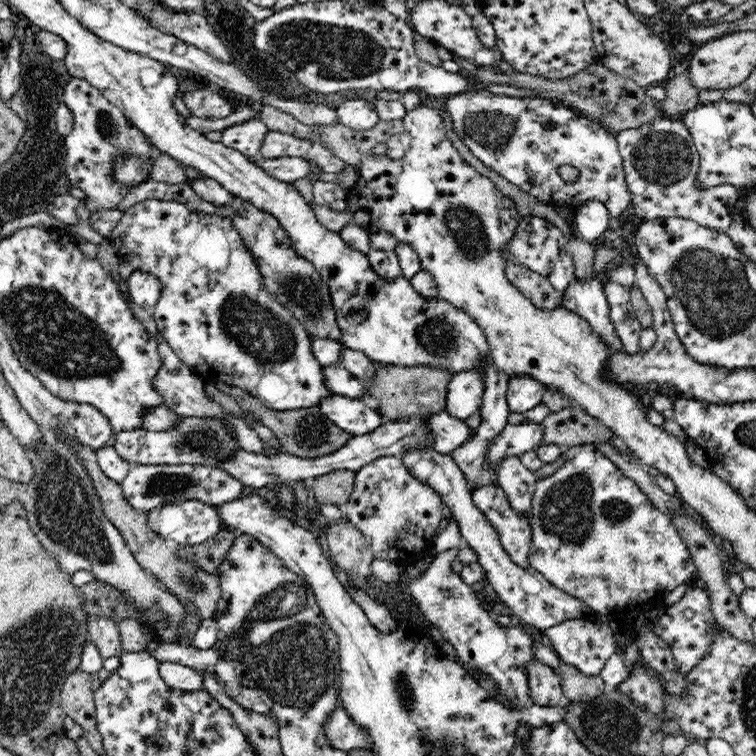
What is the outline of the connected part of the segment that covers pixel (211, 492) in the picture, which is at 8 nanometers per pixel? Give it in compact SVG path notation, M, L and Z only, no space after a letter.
M131 464L127 475L121 482L124 496L130 506L146 516L152 510L166 504L182 504L182 502L188 500L196 500L210 506L219 507L226 502L233 502L245 496L244 486L244 483L229 475L224 469L202 464Z

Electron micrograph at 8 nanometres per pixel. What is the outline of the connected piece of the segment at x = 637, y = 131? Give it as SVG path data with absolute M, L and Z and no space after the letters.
M660 114L652 122L642 124L640 128L620 130L616 133L616 141L618 141L618 152L623 160L627 187L632 195L631 202L635 214L642 221L668 217L692 219L706 228L727 232L730 224L737 217L744 216L745 198L734 185L712 186L712 188L697 186L698 170L700 170L699 152L695 148L692 135L680 118Z

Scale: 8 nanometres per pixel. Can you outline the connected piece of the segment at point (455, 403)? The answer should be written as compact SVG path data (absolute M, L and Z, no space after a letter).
M484 365L464 373L453 373L448 384L446 412L466 421L482 407L484 398Z

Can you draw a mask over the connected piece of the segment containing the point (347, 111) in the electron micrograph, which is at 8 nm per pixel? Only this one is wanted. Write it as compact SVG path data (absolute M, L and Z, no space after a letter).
M349 96L349 99L339 104L334 111L339 122L352 130L370 130L381 120L373 109L373 101L368 102L358 96Z

